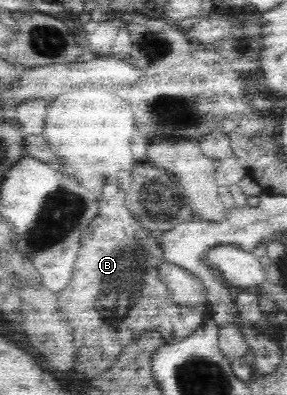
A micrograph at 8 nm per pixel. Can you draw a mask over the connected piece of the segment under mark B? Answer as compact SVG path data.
M125 178L114 179L108 181L98 192L99 214L92 219L80 238L79 254L74 264L71 284L65 292L57 293L59 308L71 320L71 326L75 330L75 346L77 346L75 370L81 374L89 374L87 378L93 378L99 372L111 368L113 362L117 362L121 350L147 331L159 333L169 344L191 336L211 318L207 303L181 306L174 302L170 290L159 281L157 268L162 263L161 247L155 243L157 236L143 229L143 225L127 211L124 203L126 186Z

